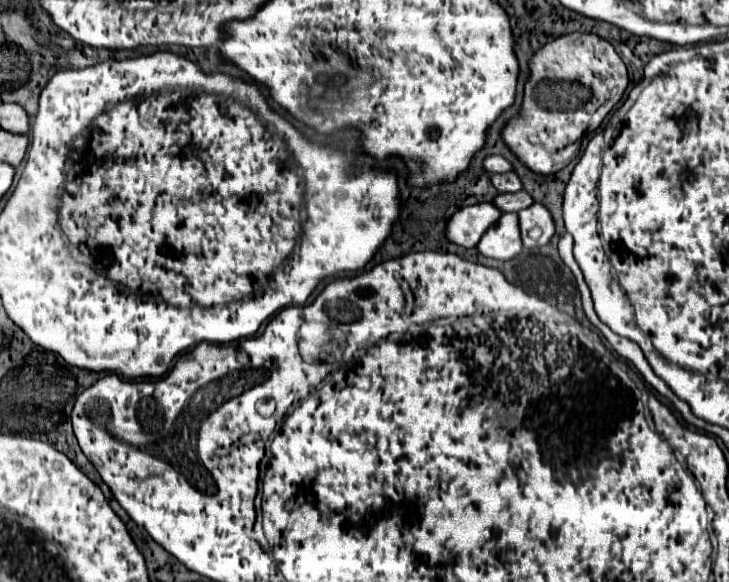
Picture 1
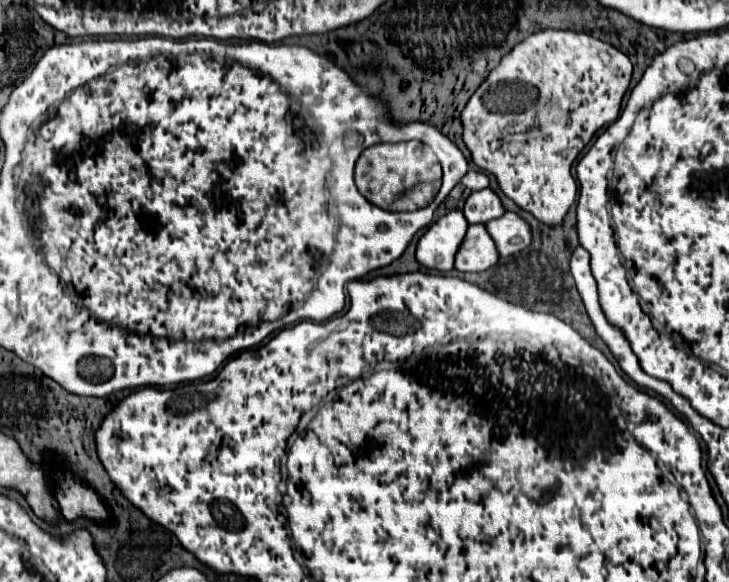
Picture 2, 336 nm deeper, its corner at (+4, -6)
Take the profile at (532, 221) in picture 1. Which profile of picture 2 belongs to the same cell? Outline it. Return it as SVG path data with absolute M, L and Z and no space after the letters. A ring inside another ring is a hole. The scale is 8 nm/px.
M504 212L498 220L486 222L486 230L492 236L500 256L516 254L530 244L530 228L514 212Z

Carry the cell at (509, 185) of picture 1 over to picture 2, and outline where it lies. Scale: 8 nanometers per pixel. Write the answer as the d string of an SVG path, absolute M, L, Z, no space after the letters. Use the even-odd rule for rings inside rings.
M470 170L466 172L466 176L462 176L462 184L468 186L470 190L482 190L488 188L488 176L478 170Z

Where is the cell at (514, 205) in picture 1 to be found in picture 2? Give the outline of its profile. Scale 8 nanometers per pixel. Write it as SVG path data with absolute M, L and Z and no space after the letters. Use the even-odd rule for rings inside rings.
M484 188L468 196L462 214L468 224L486 224L500 218L504 214L504 208L500 204L500 198L490 188Z

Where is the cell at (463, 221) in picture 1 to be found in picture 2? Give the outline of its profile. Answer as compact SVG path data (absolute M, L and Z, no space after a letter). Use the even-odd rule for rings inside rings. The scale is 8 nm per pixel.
M458 210L448 212L438 222L434 222L416 246L416 260L420 262L420 266L438 272L452 270L454 254L458 252L458 246L464 240L466 228L468 222Z

